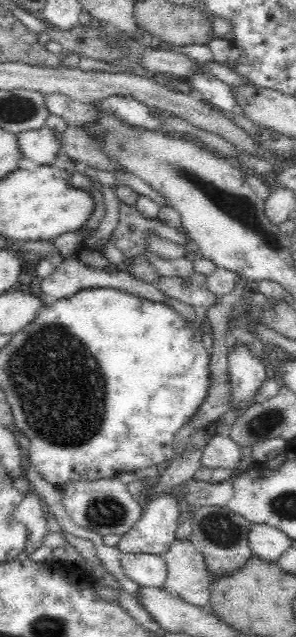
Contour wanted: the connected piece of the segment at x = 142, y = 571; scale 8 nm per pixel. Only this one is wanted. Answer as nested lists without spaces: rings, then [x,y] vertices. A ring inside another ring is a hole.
[[[121,551],[124,573],[139,586],[164,587],[168,569],[162,554],[127,553]]]

